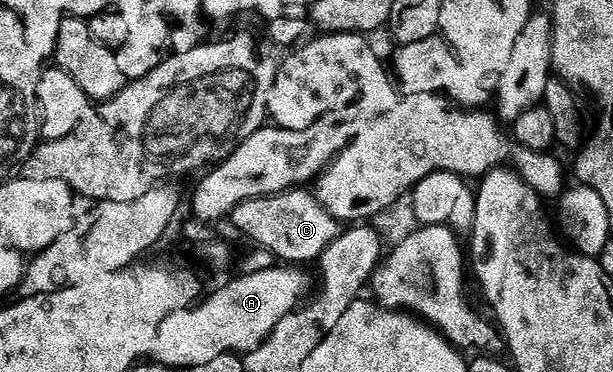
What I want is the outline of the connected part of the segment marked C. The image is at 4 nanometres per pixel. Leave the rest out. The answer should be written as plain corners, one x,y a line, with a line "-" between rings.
302,189
285,196
260,196
240,203
230,214
231,225
263,251
269,252
284,264
304,266
306,262
319,261
322,253
337,240
342,231
337,220
309,189

